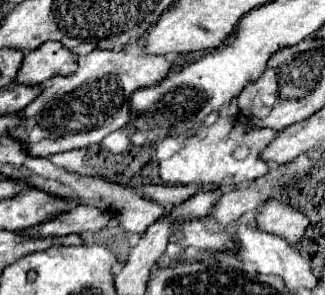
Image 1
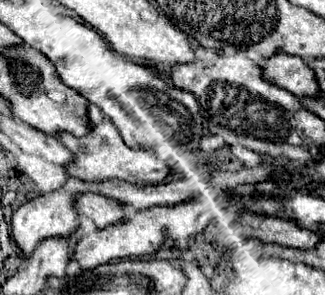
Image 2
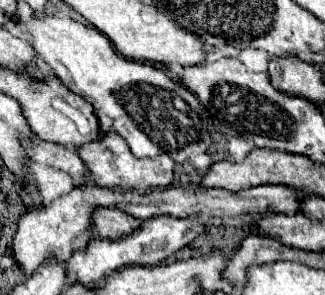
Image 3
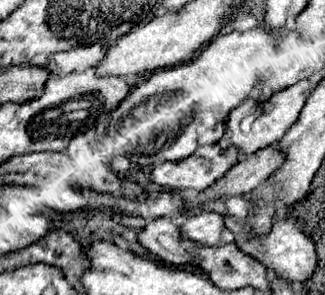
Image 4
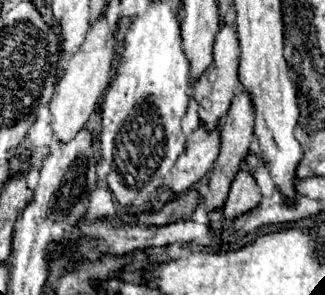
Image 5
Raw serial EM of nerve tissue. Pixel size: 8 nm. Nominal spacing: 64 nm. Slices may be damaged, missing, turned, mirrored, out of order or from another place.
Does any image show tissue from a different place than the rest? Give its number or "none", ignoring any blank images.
none

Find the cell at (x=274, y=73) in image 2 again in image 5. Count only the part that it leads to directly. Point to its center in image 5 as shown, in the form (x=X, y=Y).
(x=16, y=194)

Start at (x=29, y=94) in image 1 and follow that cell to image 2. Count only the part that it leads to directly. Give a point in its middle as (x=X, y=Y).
(x=324, y=108)

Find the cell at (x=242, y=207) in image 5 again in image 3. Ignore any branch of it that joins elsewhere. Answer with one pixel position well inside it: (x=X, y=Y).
(x=109, y=222)

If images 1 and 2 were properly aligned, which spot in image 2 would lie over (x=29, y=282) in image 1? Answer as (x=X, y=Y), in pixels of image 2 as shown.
(x=297, y=285)

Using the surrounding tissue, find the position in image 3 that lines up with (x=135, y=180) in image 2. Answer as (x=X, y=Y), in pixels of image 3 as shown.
(x=137, y=183)

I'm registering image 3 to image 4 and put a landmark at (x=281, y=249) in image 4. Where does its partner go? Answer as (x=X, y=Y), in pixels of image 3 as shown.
(x=47, y=252)

